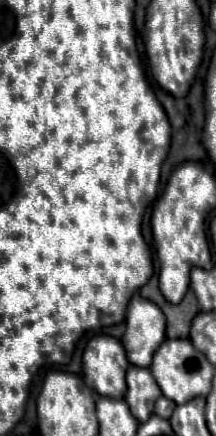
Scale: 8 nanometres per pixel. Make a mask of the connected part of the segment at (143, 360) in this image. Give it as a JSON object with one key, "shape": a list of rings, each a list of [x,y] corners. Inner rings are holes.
{"shape":[[[135,295],[127,309],[127,331],[121,343],[127,359],[137,367],[149,367],[157,347],[165,341],[165,315],[149,299]]]}

